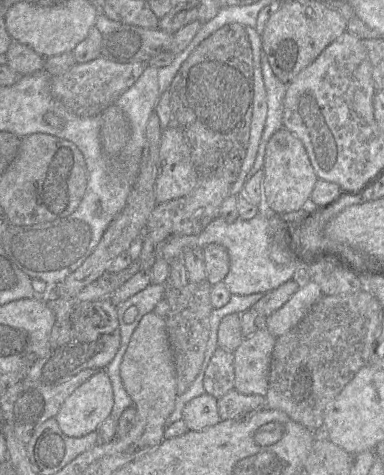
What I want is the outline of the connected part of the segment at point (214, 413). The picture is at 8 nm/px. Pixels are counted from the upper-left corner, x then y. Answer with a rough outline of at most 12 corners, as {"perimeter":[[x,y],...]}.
{"perimeter":[[207,393],[184,406],[190,431],[219,423],[217,398]]}

